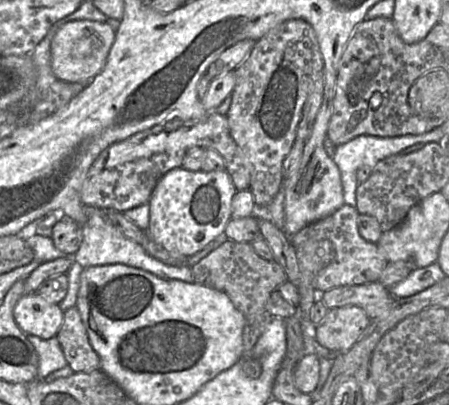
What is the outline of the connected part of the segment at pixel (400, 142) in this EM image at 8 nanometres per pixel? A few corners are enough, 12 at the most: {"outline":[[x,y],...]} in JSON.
{"outline":[[425,134],[361,135],[336,146],[344,204],[356,208],[360,167],[421,141]]}

